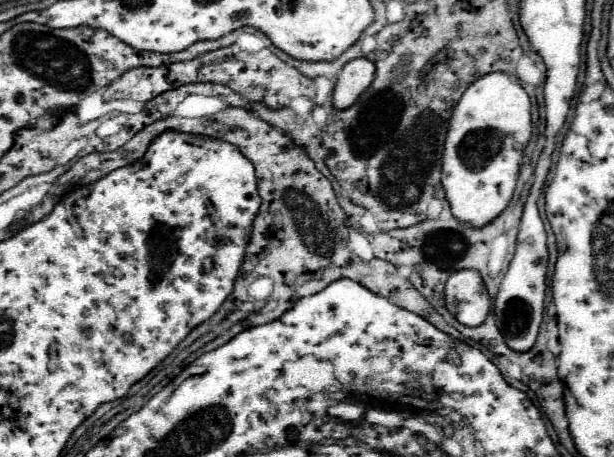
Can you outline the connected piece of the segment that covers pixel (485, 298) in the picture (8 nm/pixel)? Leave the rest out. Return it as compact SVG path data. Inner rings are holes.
M459 270L445 284L445 306L465 326L479 326L489 314L491 300L475 270Z

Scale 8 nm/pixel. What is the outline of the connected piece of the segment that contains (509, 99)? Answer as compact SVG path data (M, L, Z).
M505 72L485 74L465 90L449 120L441 170L451 214L459 222L475 228L487 226L507 208L531 130L531 100L513 76Z

